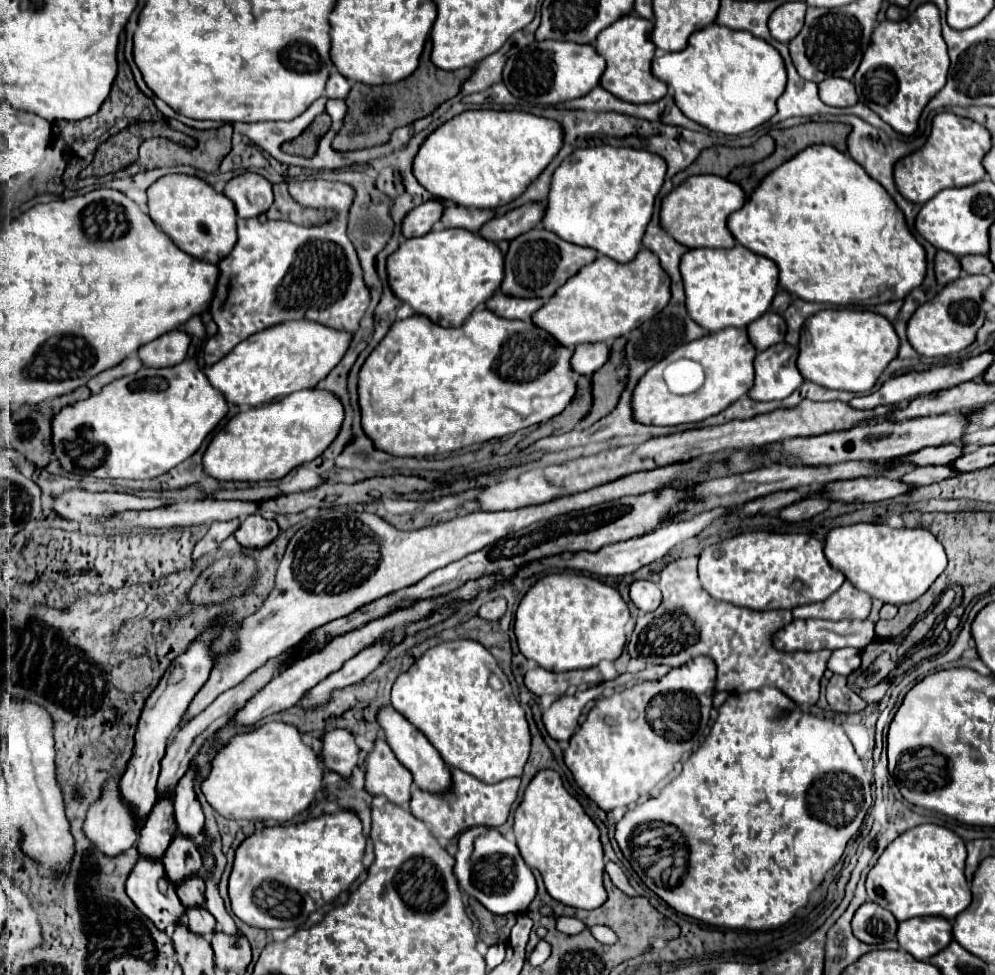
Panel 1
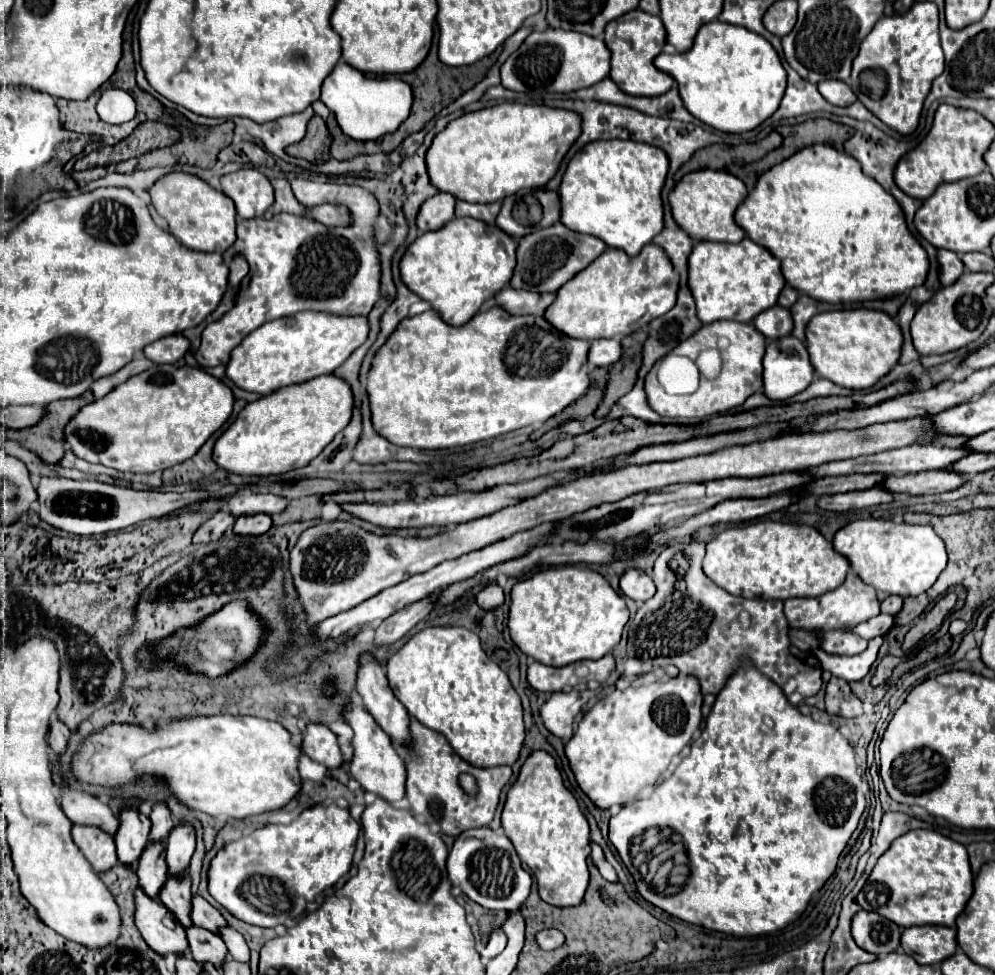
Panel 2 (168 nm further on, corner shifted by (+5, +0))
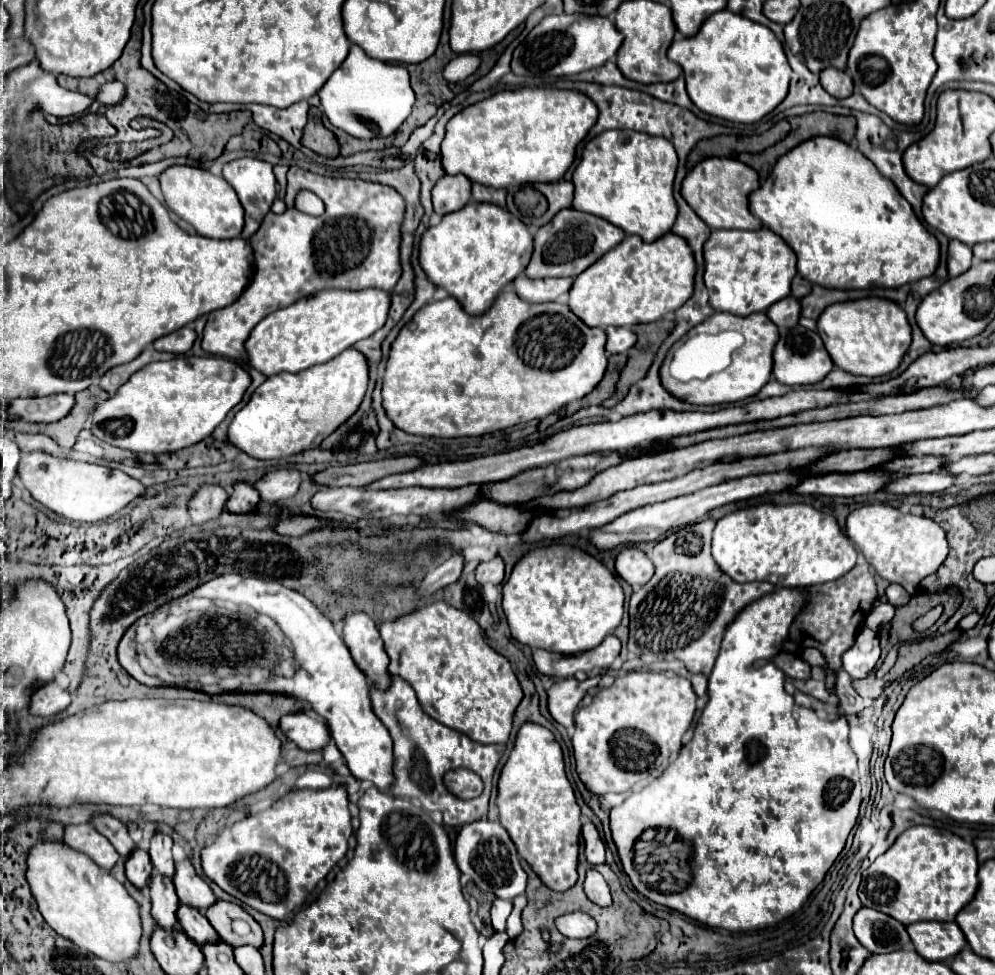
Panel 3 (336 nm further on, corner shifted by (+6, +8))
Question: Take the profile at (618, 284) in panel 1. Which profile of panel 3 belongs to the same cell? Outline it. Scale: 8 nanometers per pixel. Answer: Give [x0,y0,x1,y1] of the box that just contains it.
[569,232,697,328]

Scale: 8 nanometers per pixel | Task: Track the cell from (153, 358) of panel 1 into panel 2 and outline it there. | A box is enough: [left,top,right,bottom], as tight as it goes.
[144,334,190,364]

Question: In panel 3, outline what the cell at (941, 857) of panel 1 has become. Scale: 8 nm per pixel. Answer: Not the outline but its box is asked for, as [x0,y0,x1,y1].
[859,826,979,926]

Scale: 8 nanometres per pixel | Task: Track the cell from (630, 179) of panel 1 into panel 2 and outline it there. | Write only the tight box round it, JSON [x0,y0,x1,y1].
[558,140,668,256]

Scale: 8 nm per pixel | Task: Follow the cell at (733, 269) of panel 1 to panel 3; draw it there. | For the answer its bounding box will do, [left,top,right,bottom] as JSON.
[705,228,795,316]

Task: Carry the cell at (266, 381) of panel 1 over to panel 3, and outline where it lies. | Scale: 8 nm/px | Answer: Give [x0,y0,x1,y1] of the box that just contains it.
[245,288,391,376]

